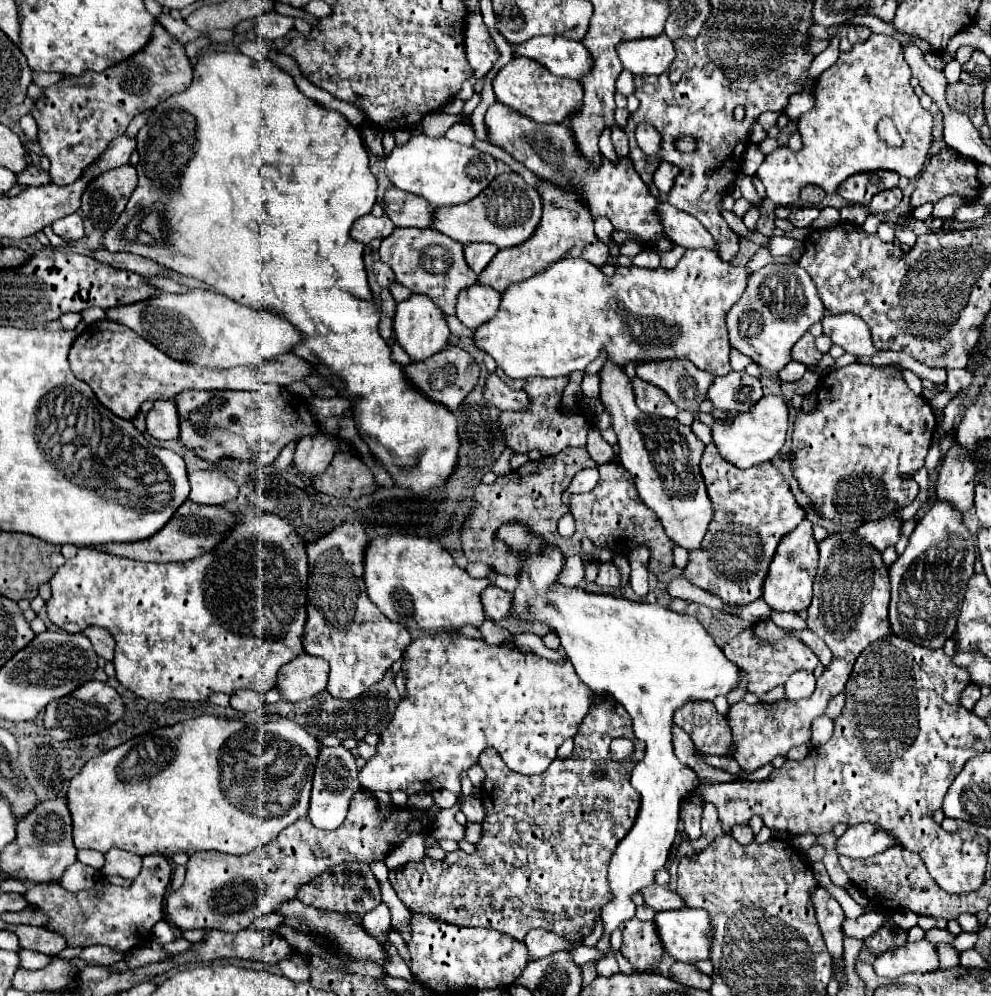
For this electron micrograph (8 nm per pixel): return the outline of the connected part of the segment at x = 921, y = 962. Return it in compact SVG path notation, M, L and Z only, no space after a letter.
M908 942L896 950L880 954L874 962L874 970L884 978L898 978L908 972L938 970L938 950L932 942Z

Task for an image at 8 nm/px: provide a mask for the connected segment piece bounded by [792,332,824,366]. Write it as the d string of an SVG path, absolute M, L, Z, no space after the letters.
M806 332L806 334L796 342L796 346L794 346L794 350L792 350L792 360L798 360L798 362L802 362L802 364L806 364L806 366L820 362L820 358L822 358L824 354L818 352L814 340L816 340L816 338L814 338L810 332Z

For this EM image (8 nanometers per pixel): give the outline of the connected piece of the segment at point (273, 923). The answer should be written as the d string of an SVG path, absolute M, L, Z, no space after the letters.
M264 914L264 916L258 916L254 922L252 922L252 926L256 928L256 930L276 930L278 928L278 924L282 922L282 916L278 916L278 914Z

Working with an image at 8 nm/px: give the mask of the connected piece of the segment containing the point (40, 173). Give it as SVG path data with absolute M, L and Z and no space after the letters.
M30 164L22 172L16 174L16 180L20 184L26 184L26 186L42 186L42 184L48 184L50 182L50 176L42 168L36 168L36 166Z

